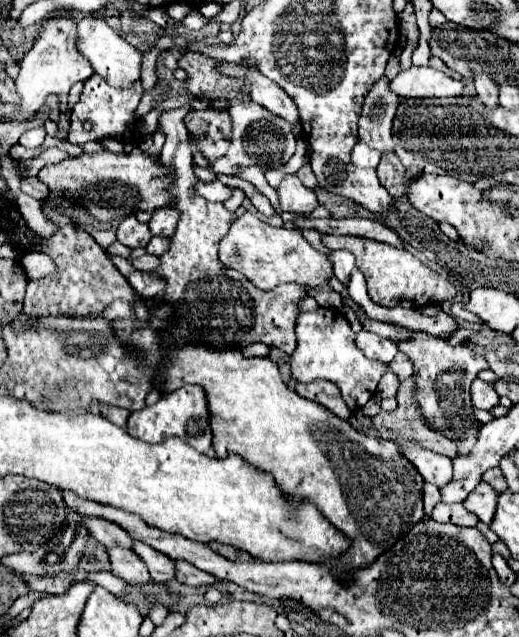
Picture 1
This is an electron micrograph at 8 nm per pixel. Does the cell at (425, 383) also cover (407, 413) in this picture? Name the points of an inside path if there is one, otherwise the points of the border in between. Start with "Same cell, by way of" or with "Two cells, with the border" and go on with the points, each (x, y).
Two cells, with the border (413, 374), (416, 377), (413, 401), (419, 408), (424, 424), (429, 429), (458, 442)

